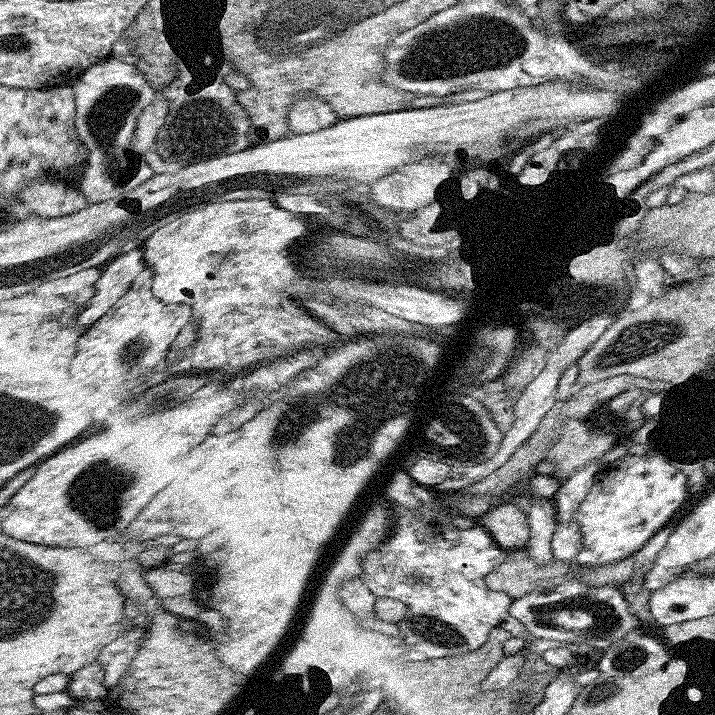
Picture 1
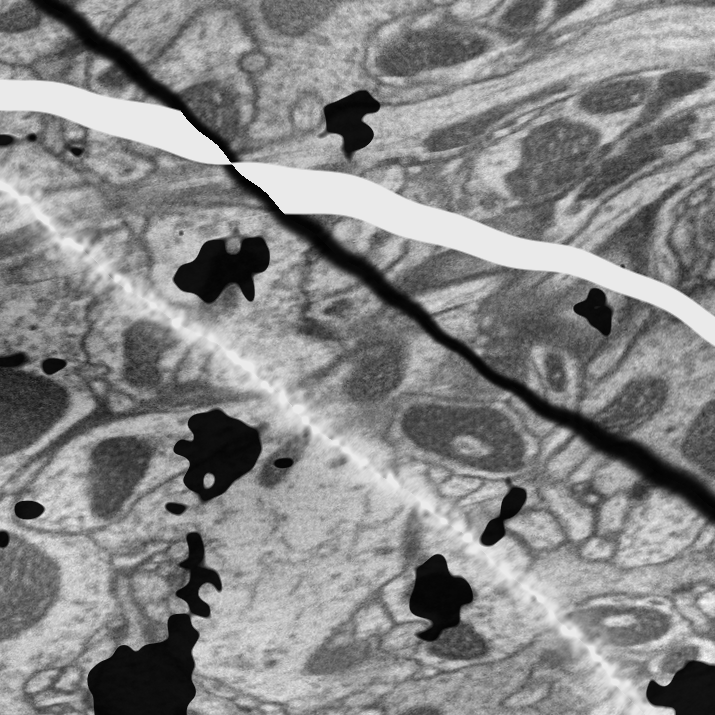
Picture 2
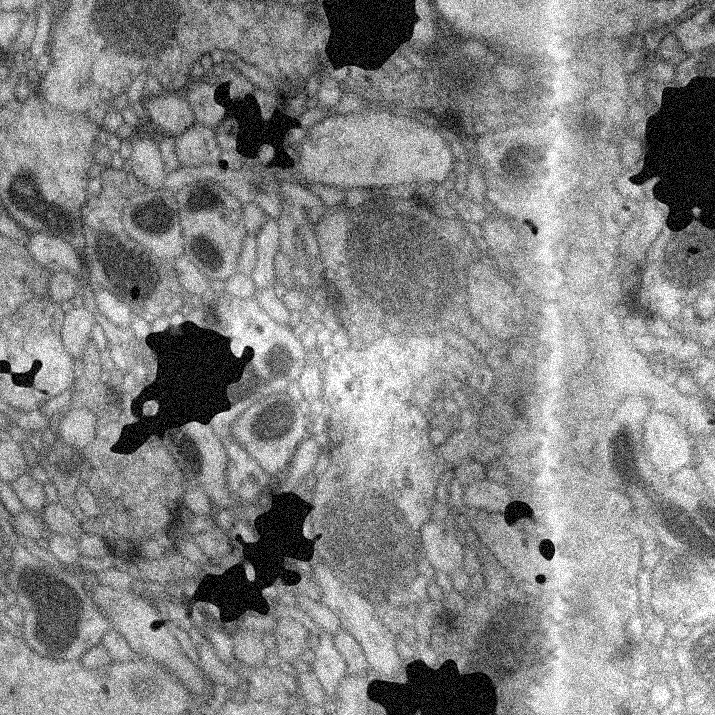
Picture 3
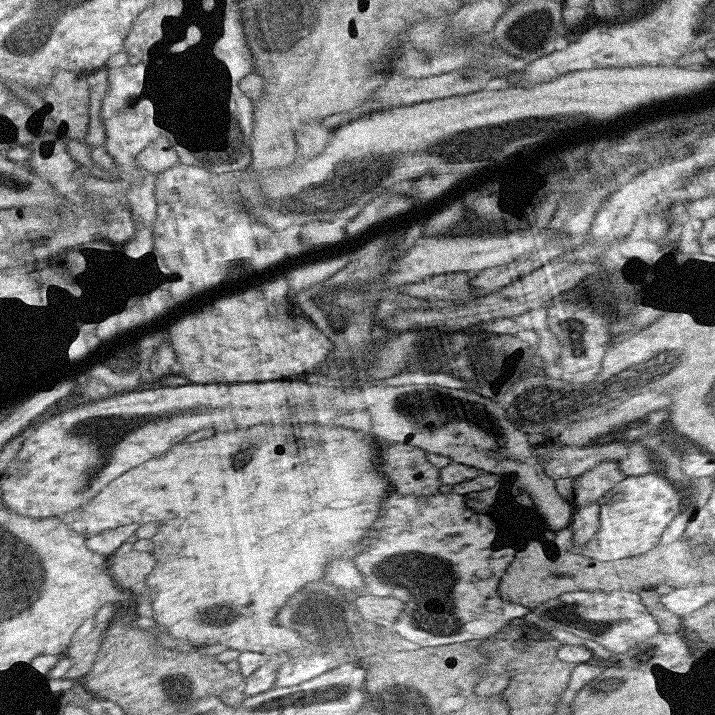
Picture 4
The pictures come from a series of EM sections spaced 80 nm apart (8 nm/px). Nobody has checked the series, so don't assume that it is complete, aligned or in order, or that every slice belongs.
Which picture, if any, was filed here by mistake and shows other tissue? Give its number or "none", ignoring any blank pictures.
3

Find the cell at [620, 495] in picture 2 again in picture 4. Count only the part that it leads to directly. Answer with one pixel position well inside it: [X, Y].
[584, 523]

